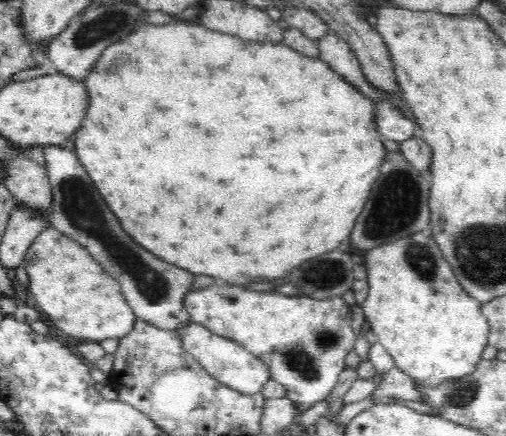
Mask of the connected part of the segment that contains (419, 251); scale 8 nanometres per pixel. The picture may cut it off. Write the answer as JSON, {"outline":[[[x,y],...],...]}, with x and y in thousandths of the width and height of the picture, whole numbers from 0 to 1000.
{"outline":[[[826,530],[824,537],[810,539],[808,546],[794,544],[761,553],[743,567],[731,567],[727,573],[711,573],[711,603],[723,610],[723,626],[727,626],[723,642],[719,642],[719,647],[727,647],[727,679],[709,700],[719,716],[721,734],[731,741],[739,766],[747,771],[747,784],[759,794],[767,812],[781,826],[781,839],[810,867],[818,867],[822,876],[838,876],[842,881],[870,878],[872,872],[909,869],[937,849],[935,839],[949,830],[953,807],[957,807],[957,798],[964,789],[964,736],[953,720],[951,695],[945,695],[931,674],[925,674],[903,644],[899,622],[889,610],[889,603],[881,601],[866,557],[854,548],[850,532]]]}

